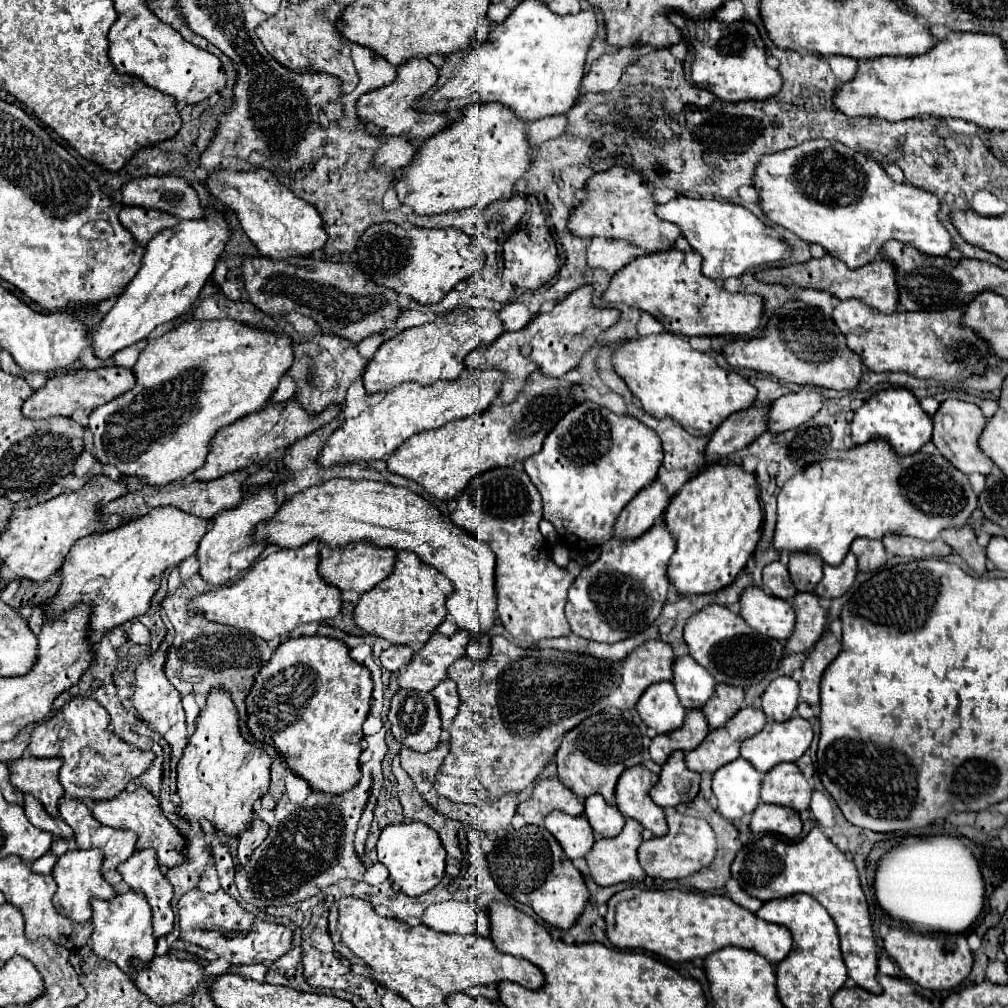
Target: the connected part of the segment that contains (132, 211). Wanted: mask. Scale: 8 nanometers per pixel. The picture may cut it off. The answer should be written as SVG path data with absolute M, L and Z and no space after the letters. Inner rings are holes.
M123 206L120 210L120 222L134 236L136 244L146 246L148 240L160 230L176 226L178 218L162 210Z

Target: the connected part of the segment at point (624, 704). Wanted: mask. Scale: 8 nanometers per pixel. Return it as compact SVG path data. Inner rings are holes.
M492 636L488 658L476 662L460 658L448 670L448 678L454 680L458 686L460 710L456 722L452 722L452 750L436 776L436 790L452 802L470 804L480 804L484 800L498 798L506 792L520 792L522 796L526 796L534 778L556 754L562 734L578 726L584 718L598 714L606 706L614 706L620 710L634 708L648 686L662 680L672 680L674 660L676 656L672 646L662 640L648 640L644 646L636 648L624 662L612 664L596 662L590 656L568 654L558 650L520 648L504 636Z

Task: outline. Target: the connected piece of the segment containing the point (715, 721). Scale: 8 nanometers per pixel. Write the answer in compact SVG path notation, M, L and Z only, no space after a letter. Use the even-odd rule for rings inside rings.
M718 684L716 694L704 706L704 716L712 730L724 726L740 708L744 708L744 690L738 686Z

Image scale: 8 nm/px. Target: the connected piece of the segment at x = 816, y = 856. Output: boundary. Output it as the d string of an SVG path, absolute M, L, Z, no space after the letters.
M812 828L808 836L798 842L784 842L776 836L764 836L748 844L736 854L732 862L732 876L750 896L760 898L762 902L774 898L788 898L798 892L816 898L838 926L848 976L860 988L872 994L882 992L882 986L876 980L878 952L872 934L868 904L858 880L858 870L854 862L820 832L820 828Z

